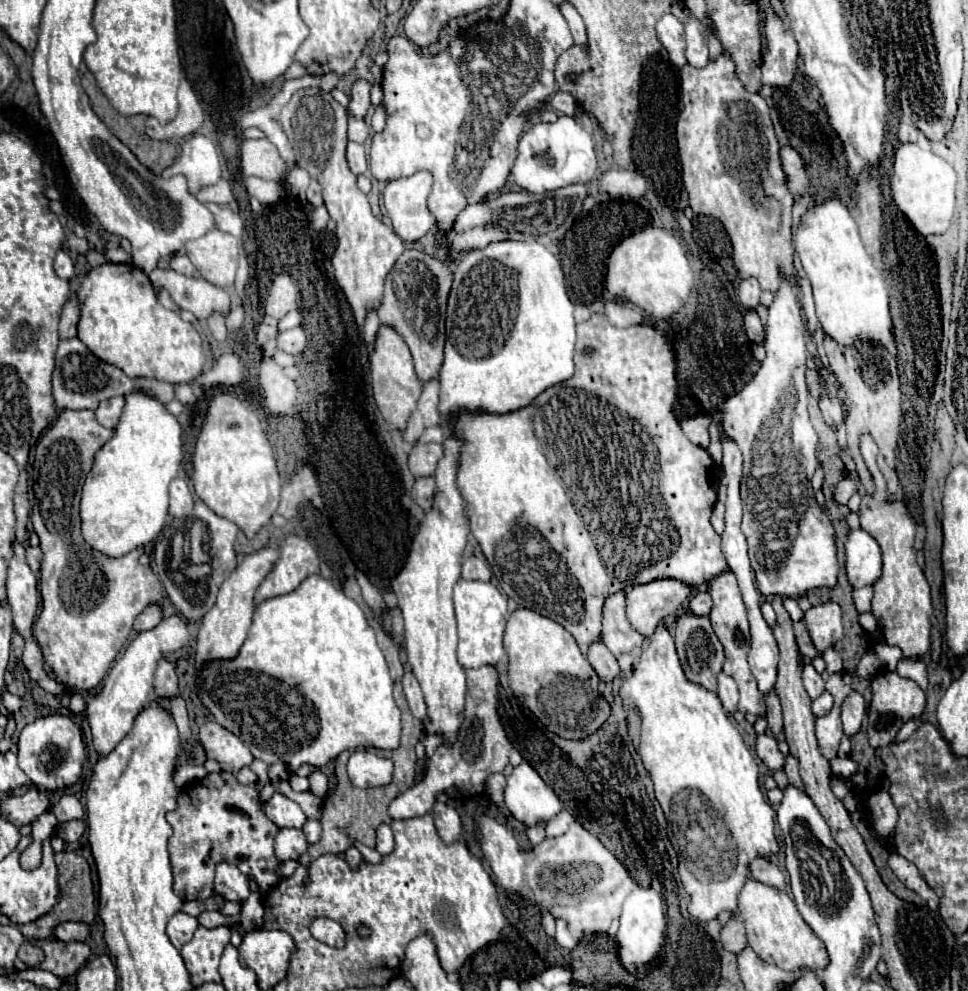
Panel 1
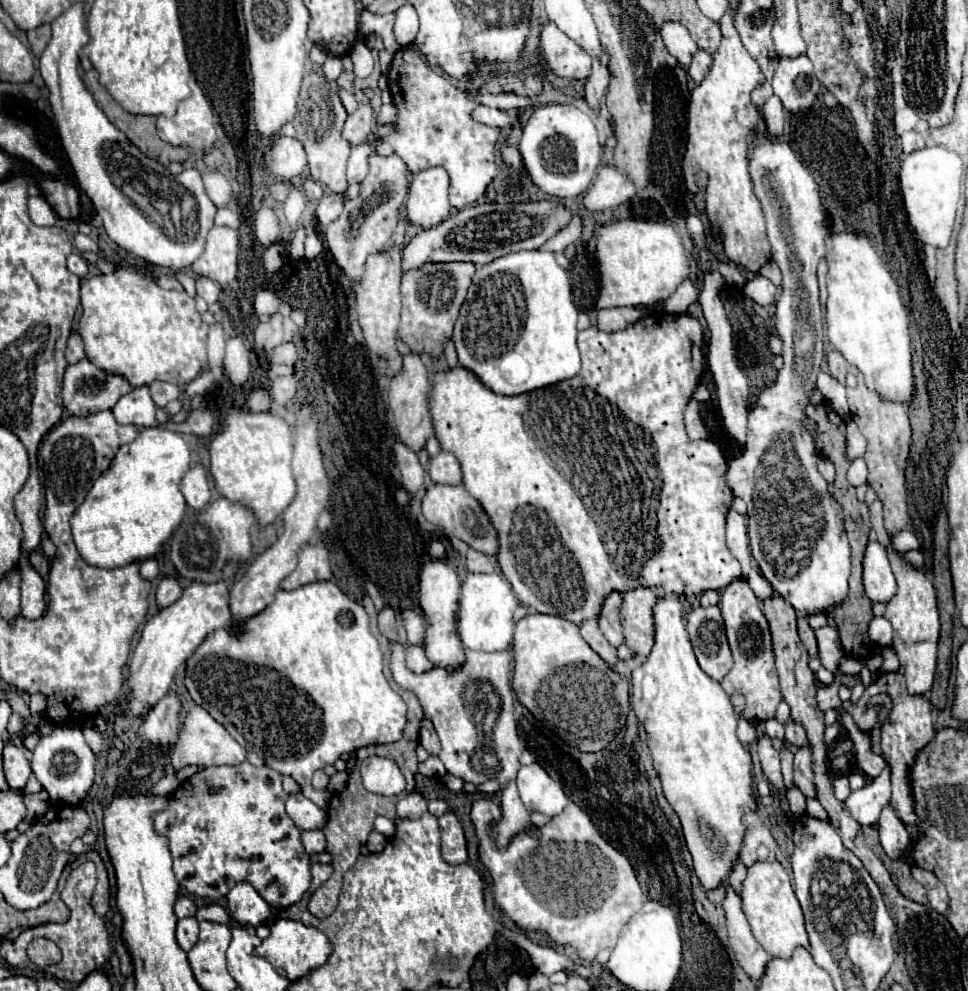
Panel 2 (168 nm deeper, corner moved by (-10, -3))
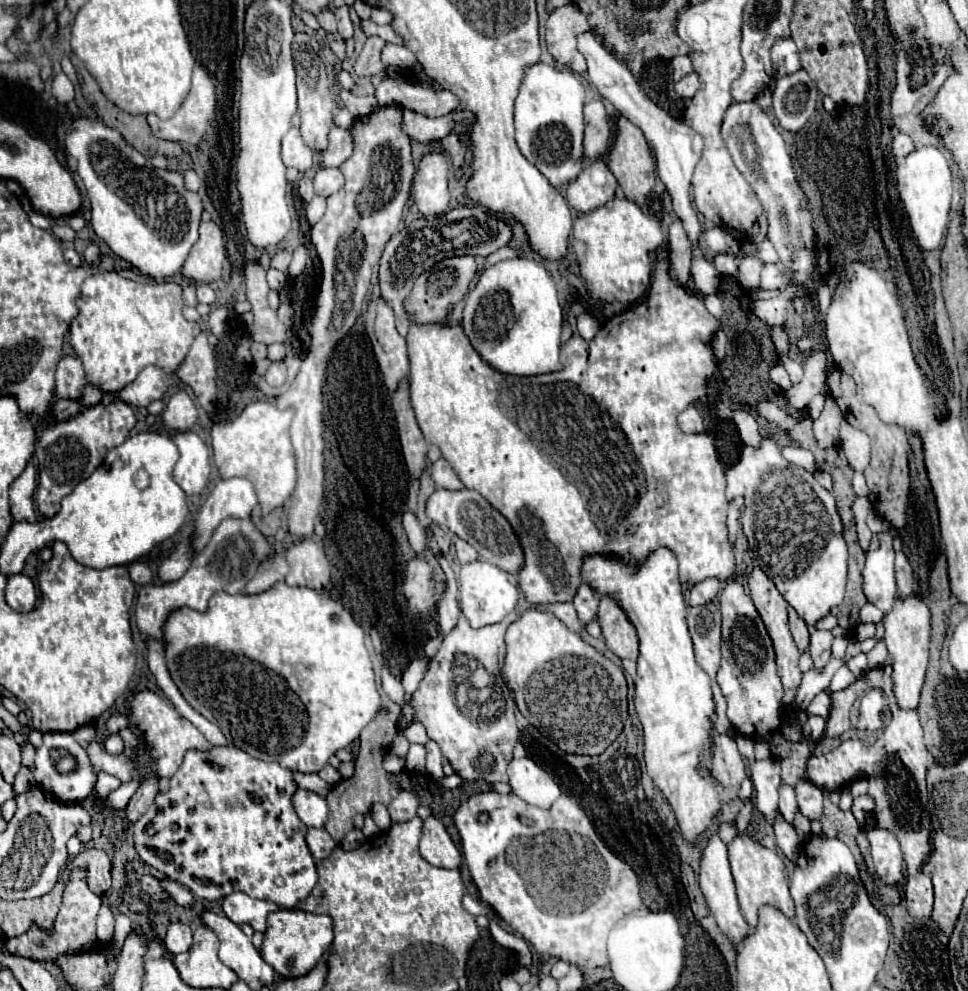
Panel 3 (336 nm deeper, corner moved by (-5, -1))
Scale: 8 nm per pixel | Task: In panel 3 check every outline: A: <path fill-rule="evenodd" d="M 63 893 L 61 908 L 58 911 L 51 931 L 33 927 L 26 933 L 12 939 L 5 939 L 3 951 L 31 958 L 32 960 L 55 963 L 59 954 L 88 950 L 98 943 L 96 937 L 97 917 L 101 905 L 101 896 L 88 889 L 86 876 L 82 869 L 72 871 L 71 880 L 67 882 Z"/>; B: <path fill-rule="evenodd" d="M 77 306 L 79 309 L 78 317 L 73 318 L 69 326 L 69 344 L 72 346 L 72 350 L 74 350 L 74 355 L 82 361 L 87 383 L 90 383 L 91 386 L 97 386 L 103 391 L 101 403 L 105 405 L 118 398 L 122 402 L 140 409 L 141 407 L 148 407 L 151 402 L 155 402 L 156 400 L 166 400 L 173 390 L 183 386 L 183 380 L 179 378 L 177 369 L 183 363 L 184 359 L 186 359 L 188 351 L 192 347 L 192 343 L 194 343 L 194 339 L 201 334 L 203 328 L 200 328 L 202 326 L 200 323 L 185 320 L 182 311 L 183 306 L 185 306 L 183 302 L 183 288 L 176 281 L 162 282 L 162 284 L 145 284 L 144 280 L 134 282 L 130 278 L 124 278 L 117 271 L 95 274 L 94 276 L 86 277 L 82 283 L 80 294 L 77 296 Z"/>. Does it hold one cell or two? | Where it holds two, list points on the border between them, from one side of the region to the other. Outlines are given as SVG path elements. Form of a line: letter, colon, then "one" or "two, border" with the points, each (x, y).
A: one
B: two, border (176, 371), (164, 369), (160, 365), (149, 364), (121, 390), (103, 393)

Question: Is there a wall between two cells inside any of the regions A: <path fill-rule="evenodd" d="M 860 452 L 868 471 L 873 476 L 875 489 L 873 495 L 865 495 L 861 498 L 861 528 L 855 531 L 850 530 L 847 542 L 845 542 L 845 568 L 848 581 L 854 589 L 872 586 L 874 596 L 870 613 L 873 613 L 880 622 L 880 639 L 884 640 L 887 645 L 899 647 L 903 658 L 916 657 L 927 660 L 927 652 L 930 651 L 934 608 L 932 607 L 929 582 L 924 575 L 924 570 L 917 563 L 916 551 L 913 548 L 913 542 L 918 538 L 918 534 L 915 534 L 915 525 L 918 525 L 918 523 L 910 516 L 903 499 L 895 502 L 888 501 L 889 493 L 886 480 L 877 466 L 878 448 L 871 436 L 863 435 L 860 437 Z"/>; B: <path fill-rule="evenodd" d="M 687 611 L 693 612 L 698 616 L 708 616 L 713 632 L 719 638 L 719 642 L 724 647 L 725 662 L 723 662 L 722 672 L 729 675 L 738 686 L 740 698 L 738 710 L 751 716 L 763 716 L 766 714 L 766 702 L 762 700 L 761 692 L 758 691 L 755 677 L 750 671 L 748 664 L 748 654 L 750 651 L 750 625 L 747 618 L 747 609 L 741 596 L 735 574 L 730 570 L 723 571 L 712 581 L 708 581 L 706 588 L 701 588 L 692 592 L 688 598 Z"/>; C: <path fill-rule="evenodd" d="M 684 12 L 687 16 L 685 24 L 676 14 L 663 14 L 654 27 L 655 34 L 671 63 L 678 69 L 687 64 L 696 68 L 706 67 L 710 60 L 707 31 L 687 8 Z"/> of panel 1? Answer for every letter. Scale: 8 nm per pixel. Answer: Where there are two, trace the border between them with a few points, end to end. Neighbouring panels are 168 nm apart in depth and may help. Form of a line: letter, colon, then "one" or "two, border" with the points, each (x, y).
A: two, border (861, 528), (876, 542), (881, 553), (881, 573), (872, 585)
B: two, border (706, 588), (712, 602), (708, 616)
C: two, border (684, 24), (684, 57), (687, 63)

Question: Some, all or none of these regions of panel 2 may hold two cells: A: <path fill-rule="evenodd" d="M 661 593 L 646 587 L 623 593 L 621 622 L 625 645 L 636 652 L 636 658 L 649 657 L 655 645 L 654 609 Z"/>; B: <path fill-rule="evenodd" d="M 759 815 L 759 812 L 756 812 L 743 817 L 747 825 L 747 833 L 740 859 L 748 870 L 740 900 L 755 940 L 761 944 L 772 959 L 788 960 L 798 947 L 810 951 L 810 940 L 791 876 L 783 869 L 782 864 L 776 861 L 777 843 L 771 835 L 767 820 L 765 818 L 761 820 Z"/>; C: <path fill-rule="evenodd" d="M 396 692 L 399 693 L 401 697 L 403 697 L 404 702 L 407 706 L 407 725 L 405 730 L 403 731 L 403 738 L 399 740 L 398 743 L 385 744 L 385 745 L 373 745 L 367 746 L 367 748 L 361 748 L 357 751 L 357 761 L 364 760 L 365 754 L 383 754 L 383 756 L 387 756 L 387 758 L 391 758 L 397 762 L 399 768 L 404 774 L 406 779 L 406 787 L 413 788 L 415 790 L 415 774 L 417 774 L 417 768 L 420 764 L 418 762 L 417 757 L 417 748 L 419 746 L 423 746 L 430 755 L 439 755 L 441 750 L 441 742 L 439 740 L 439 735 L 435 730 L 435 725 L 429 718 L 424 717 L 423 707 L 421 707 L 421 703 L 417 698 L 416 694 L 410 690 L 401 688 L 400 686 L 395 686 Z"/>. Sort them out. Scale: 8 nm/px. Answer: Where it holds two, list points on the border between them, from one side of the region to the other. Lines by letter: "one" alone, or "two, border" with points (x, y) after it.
A: one
B: two, border (776, 861), (756, 861), (748, 869)
C: two, border (423, 716), (419, 722), (418, 741), (420, 745)

